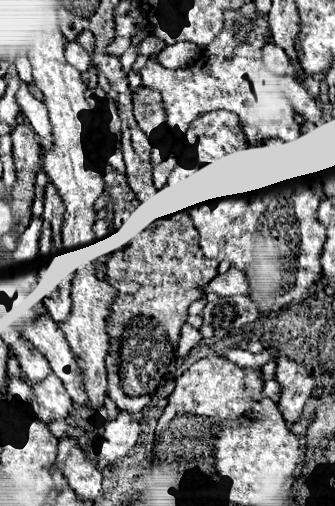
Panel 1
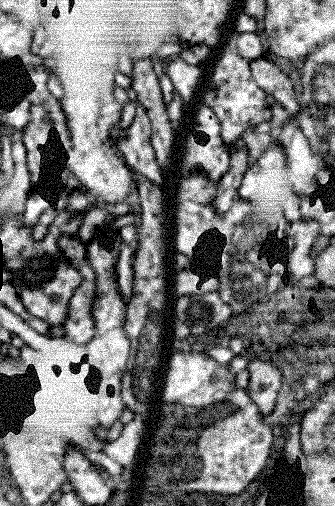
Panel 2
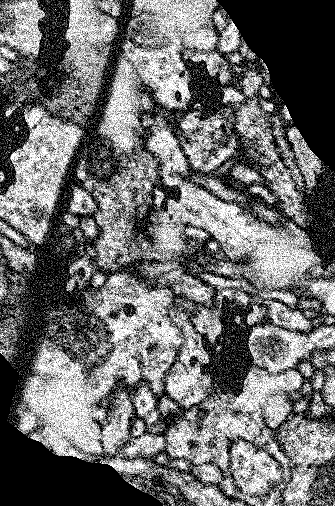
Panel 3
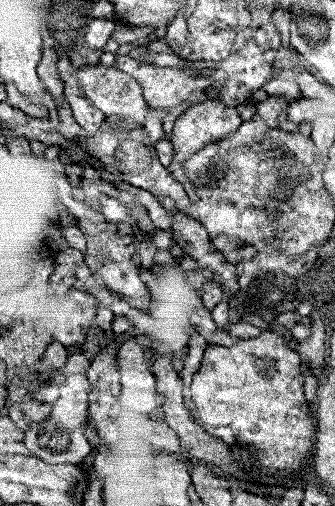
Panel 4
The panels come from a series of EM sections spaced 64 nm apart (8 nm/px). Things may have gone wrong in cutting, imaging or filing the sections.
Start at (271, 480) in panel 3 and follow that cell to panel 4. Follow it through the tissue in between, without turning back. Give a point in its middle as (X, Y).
(212, 29)

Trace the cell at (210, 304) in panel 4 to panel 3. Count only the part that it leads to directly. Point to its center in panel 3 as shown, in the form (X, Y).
(88, 228)

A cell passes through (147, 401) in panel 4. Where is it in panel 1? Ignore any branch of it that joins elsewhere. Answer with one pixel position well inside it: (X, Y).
(122, 435)

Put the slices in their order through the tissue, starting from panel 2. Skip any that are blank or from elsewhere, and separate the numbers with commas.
2, 1, 3, 4

